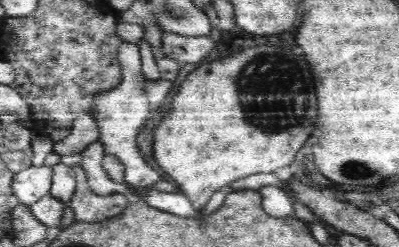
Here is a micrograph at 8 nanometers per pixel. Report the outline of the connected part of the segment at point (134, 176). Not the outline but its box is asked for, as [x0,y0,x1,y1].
[95,41,166,186]

